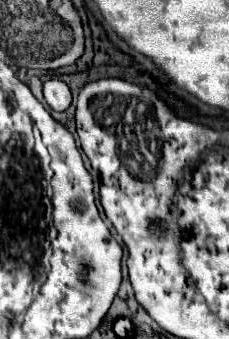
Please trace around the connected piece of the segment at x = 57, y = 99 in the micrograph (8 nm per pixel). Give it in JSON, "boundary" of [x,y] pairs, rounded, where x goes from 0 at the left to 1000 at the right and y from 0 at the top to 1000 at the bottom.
{"boundary":[[[223,230],[188,248],[188,277],[197,277],[197,301],[223,313],[223,324],[240,330],[284,330],[310,307],[310,265],[301,254],[258,236],[258,230]]]}

